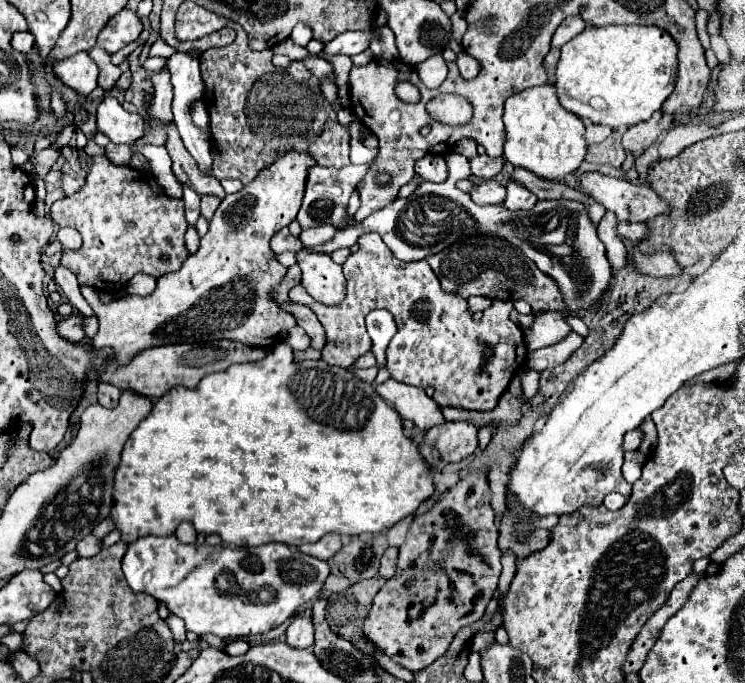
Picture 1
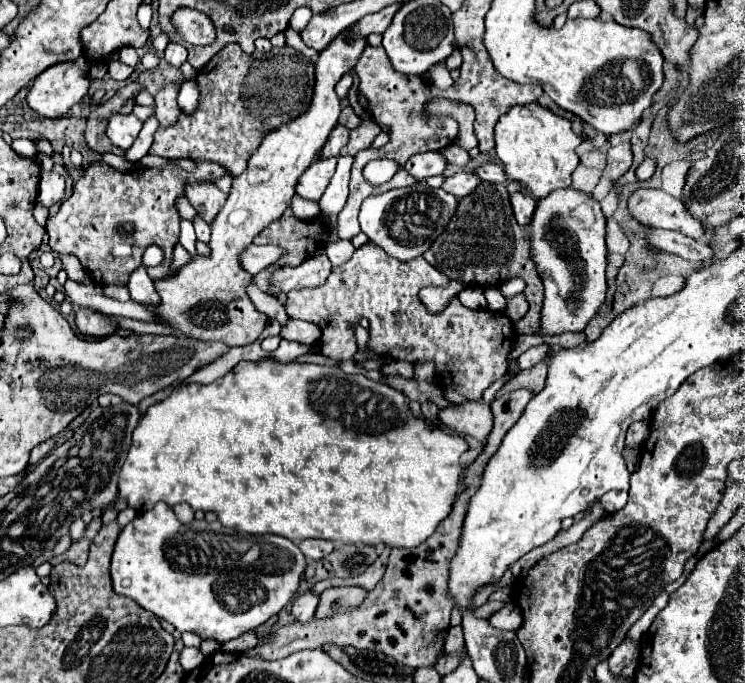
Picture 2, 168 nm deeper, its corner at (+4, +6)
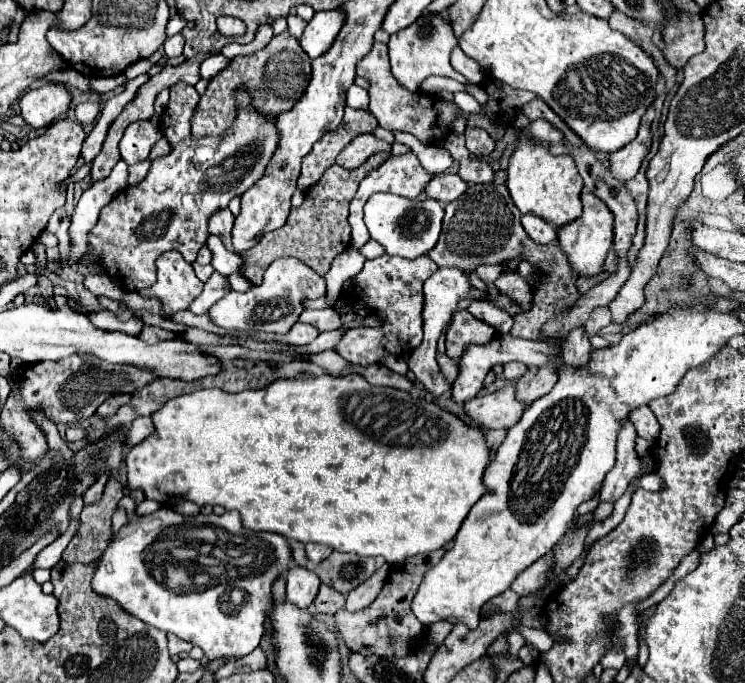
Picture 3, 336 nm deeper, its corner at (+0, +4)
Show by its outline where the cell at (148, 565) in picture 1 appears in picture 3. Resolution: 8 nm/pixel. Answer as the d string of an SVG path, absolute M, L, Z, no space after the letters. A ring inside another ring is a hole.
M159 508L153 514L131 520L117 532L101 556L93 580L93 590L117 600L129 614L137 616L139 620L197 644L203 648L209 660L221 656L241 658L259 646L259 640L265 632L265 614L273 604L271 588L279 576L289 572L291 560L293 556L287 538L273 532L247 530L241 524L239 512L225 512L223 516L197 514L185 518L171 508ZM177 542L189 544L189 552L183 550L177 554L173 550L173 544ZM205 544L211 546L209 554L201 552L201 546Z

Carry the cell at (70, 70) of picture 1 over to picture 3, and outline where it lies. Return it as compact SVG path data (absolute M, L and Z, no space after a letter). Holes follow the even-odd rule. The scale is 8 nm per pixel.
M47 82L41 88L29 90L21 98L21 112L29 126L33 128L47 128L63 114L67 114L71 106L71 92L67 84L61 82Z

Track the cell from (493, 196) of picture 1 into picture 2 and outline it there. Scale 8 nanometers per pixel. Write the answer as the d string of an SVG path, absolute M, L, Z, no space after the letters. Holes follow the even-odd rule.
M457 172L457 174L449 176L449 178L445 178L441 188L445 192L449 192L449 194L455 194L457 198L463 198L463 196L471 194L477 188L479 182L481 180L473 172Z

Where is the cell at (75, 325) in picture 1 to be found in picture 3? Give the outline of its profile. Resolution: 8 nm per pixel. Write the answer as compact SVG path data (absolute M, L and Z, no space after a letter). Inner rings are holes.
M99 310L91 312L89 320L93 326L105 330L105 332L125 332L125 334L139 334L143 328L143 320L133 316L129 310Z

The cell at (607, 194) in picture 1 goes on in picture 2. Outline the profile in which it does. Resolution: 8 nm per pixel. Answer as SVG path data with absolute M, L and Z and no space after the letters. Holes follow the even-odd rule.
M637 190L633 196L629 196L629 210L633 218L647 226L677 230L695 240L703 236L707 240L713 238L711 230L697 222L697 218L693 218L679 200L665 194L663 190Z

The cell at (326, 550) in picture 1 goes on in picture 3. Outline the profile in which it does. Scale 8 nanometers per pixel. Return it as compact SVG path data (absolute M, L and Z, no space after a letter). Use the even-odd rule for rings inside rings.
M305 544L305 552L307 552L309 562L315 566L321 560L325 560L333 550L329 546L323 546L323 544Z

